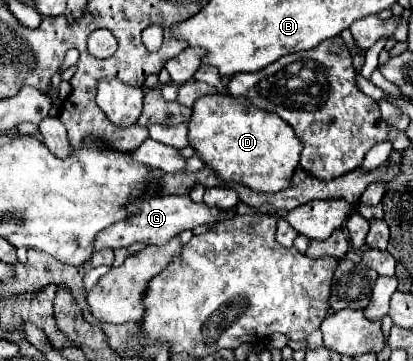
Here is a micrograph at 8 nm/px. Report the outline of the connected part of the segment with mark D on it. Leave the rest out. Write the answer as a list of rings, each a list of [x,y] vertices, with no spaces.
[[[219,92],[201,96],[193,104],[193,116],[189,120],[189,142],[197,150],[201,160],[213,170],[217,170],[221,178],[225,178],[227,182],[245,184],[257,192],[277,192],[289,188],[301,154],[301,142],[297,142],[293,128],[285,120],[281,120],[277,114],[259,110],[247,98],[233,98]]]

